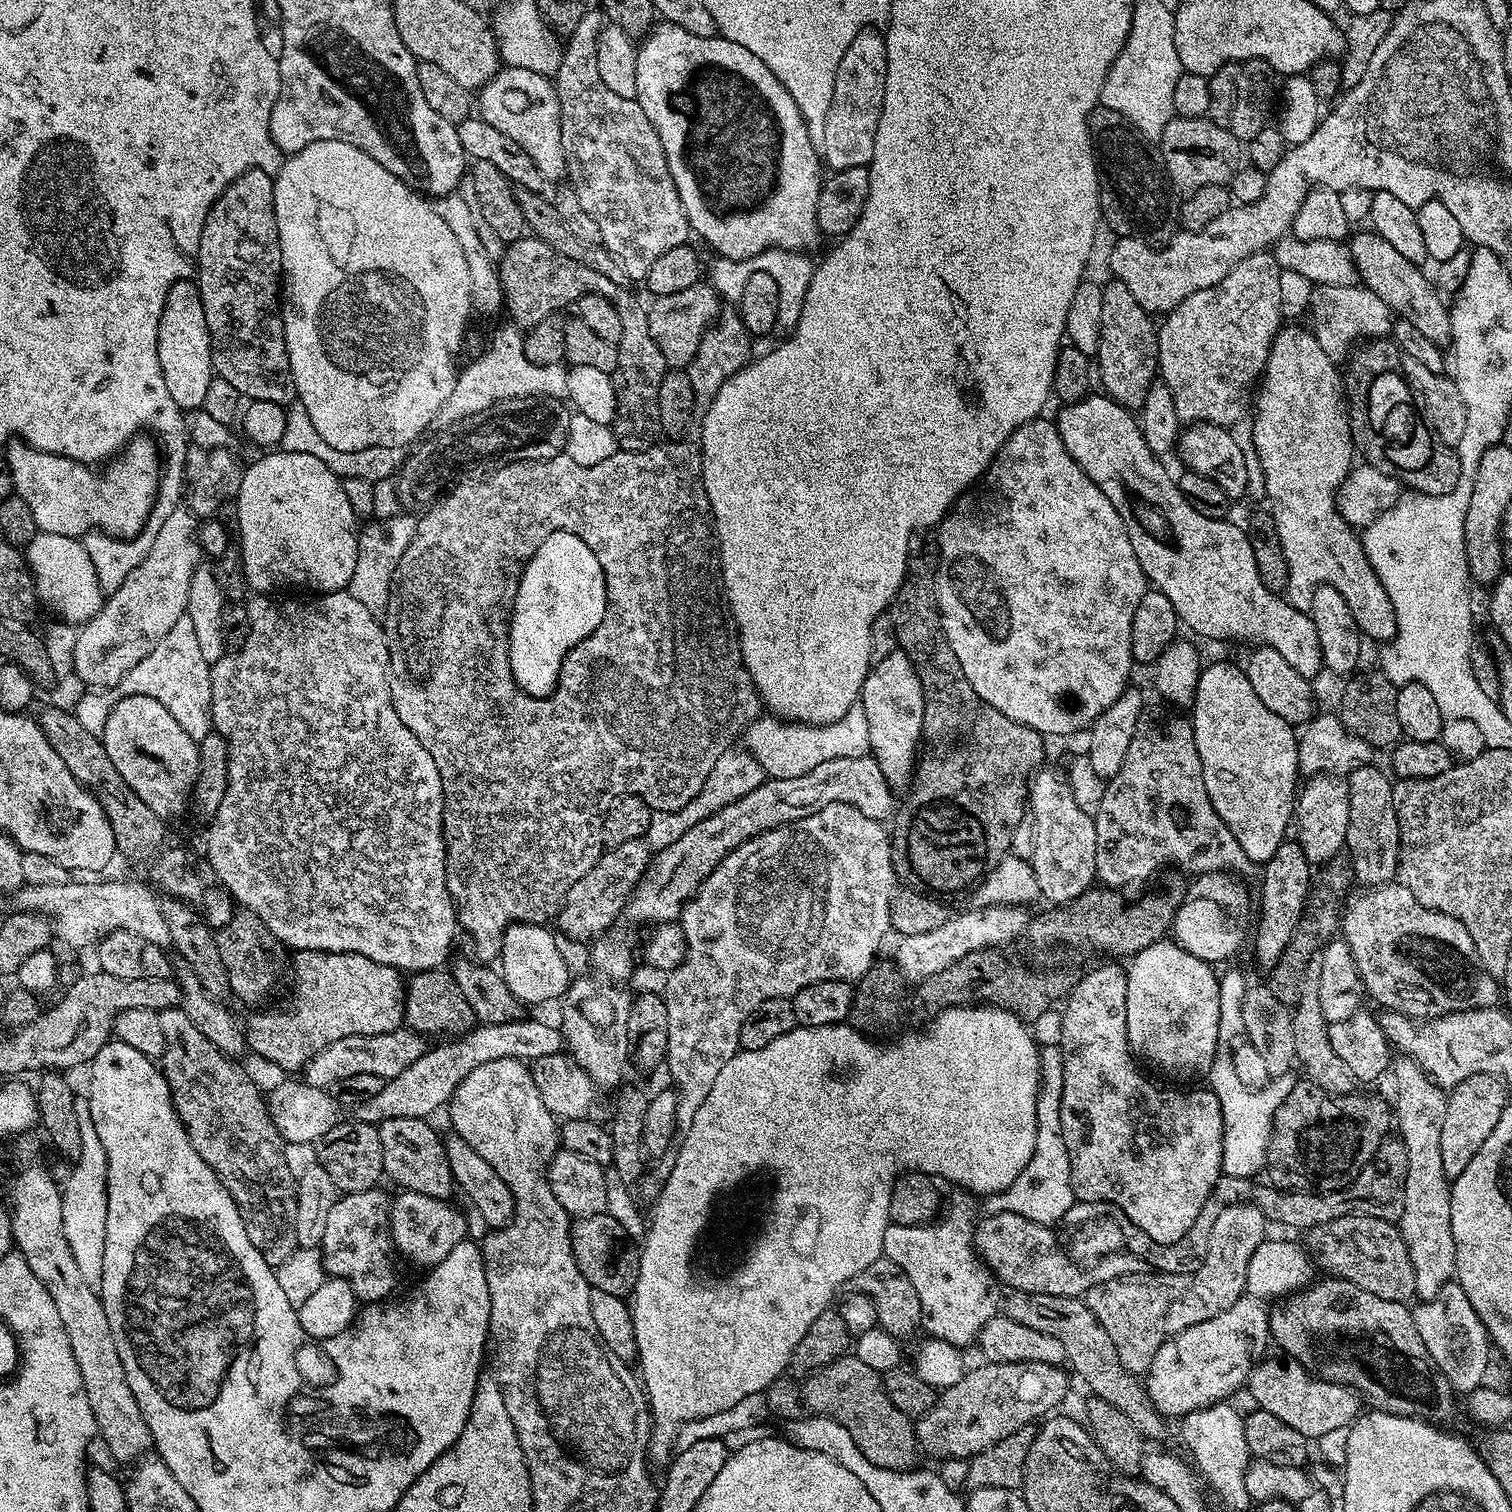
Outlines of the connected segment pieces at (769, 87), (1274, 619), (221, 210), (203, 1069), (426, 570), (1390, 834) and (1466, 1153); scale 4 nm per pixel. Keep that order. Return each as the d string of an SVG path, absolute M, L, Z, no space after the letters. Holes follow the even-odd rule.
M660 22L652 31L639 41L636 50L636 98L646 110L646 118L650 118L650 126L658 134L662 142L662 150L666 154L666 162L670 166L670 174L674 178L674 186L678 190L678 198L682 198L682 208L686 210L689 229L696 232L720 255L724 260L748 260L759 252L768 248L787 248L789 250L809 250L822 240L822 233L818 226L818 194L822 183L820 168L822 156L817 145L808 132L806 122L796 105L796 99L788 93L786 88L772 73L770 66L750 54L746 46L738 46L738 42L728 41L719 34L698 38L698 34L690 34L683 24L669 24Z
M1089 394L1083 400L1078 401L1077 404L1063 405L1059 409L1061 411L1060 417L1055 417L1054 423L1056 429L1060 432L1060 437L1070 454L1070 458L1074 458L1074 462L1078 462L1080 469L1095 482L1098 490L1102 490L1102 494L1106 494L1106 498L1110 498L1110 502L1118 510L1122 522L1126 526L1126 534L1130 534L1130 546L1134 546L1134 554L1138 554L1138 562L1142 566L1144 575L1148 577L1149 585L1155 591L1166 594L1166 598L1170 598L1170 606L1174 606L1177 621L1183 627L1185 624L1190 631L1197 632L1198 635L1205 636L1208 640L1241 640L1244 644L1252 644L1251 646L1273 648L1278 650L1278 654L1282 654L1282 658L1286 658L1286 662L1290 662L1290 666L1294 666L1294 670L1298 670L1298 674L1309 678L1315 677L1315 672L1321 671L1322 668L1318 630L1307 611L1296 608L1293 604L1288 603L1287 599L1281 598L1277 593L1271 592L1262 584L1258 574L1258 566L1255 565L1254 550L1251 549L1247 531L1241 525L1239 528L1238 525L1231 524L1231 519L1211 520L1206 518L1206 514L1198 514L1198 510L1194 510L1194 506L1190 506L1190 502L1186 502L1186 498L1181 494L1179 483L1172 480L1170 474L1166 474L1162 462L1158 462L1158 458L1154 458L1150 446L1146 446L1144 431L1140 429L1137 417L1129 409L1123 408L1121 404L1117 404L1111 396L1107 394L1096 395Z
M251 168L243 172L238 178L234 178L234 182L227 184L224 187L223 194L213 202L212 208L208 211L206 222L202 226L202 238L194 261L195 275L200 275L200 280L198 279L200 301L206 310L206 326L210 330L210 338L212 339L212 371L215 375L226 378L226 382L230 382L230 386L234 386L234 390L238 390L238 394L245 401L261 400L262 402L274 402L287 406L296 400L296 384L292 380L290 358L284 341L284 317L282 315L283 271L280 235L278 234L278 222L274 210L274 180L265 169Z
M183 1007L167 1008L160 1013L162 1036L166 1038L166 1046L162 1057L162 1071L168 1079L172 1091L172 1105L176 1107L180 1121L188 1132L190 1146L214 1170L214 1174L222 1182L222 1186L234 1198L238 1210L242 1214L242 1222L246 1226L246 1234L250 1242L254 1242L254 1250L266 1258L266 1262L275 1270L296 1252L296 1181L286 1166L284 1153L285 1141L274 1126L272 1115L268 1109L265 1093L239 1068L237 1061L220 1048L193 1020L184 1013Z
M657 442L653 448L641 452L618 450L606 458L606 462L598 462L594 466L578 466L574 458L561 454L551 456L543 465L539 462L537 465L524 464L523 467L508 468L486 484L466 488L461 482L457 483L419 517L417 532L396 566L388 610L382 616L388 647L388 689L394 710L398 710L398 718L402 718L406 730L410 730L410 734L422 742L426 754L434 758L434 766L438 766L444 791L448 892L456 905L459 927L474 938L477 961L492 962L492 959L495 961L501 955L501 940L508 925L547 925L555 917L560 901L570 886L574 886L574 882L578 882L578 878L582 878L582 874L589 872L594 862L598 862L606 848L604 796L637 796L645 800L653 812L681 811L688 807L690 794L703 789L707 776L714 769L714 762L733 747L732 739L735 736L737 739L761 715L762 701L756 687L752 685L750 674L744 668L744 659L740 657L740 637L736 634L736 625L732 622L722 591L720 550L710 498L704 489L700 496L706 498L700 500L700 508L696 508L696 504L688 504L688 508L676 508L680 500L676 500L676 496L668 496L668 492L680 492L680 480L676 480L676 476L680 476L680 464L688 468L688 464L696 460L697 445L692 442L680 443L684 442ZM555 532L578 534L578 538L582 538L582 542L594 550L594 558L598 558L598 566L602 566L604 584L608 588L608 605L600 625L564 657L555 690L548 696L528 696L516 685L512 667L508 664L510 609L516 601L516 591L525 564L536 554L538 546L542 546L542 542L546 542L546 538ZM636 632L641 632L648 640L639 644Z
M1363 764L1348 773L1350 794L1350 826L1346 826L1346 855L1352 861L1355 883L1376 888L1397 879L1400 862L1400 831L1392 797L1393 781L1372 764Z
M1483 1072L1466 1078L1447 1093L1446 1118L1442 1118L1442 1170L1449 1181L1456 1180L1458 1174L1470 1166L1470 1158L1482 1150L1482 1142L1486 1142L1494 1126L1498 1126L1498 1118L1509 1111L1508 1092L1504 1088L1507 1088L1505 1081L1499 1076Z

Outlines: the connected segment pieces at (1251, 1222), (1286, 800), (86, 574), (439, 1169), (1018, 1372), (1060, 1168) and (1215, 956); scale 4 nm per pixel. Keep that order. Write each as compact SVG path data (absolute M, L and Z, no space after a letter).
M1252 1202L1229 1203L1228 1207L1222 1210L1222 1214L1218 1214L1218 1218L1214 1218L1214 1226L1210 1230L1210 1242L1206 1246L1204 1264L1198 1271L1192 1273L1190 1277L1192 1285L1189 1288L1187 1285L1186 1291L1172 1303L1164 1319L1164 1327L1169 1333L1175 1334L1190 1326L1198 1326L1198 1322L1206 1322L1210 1318L1230 1310L1230 1306L1234 1306L1234 1302L1238 1302L1240 1297L1245 1295L1248 1287L1250 1258L1254 1258L1254 1250L1258 1250L1260 1243L1269 1235L1268 1228L1270 1228L1270 1222L1262 1214L1262 1210Z
M1212 664L1209 668L1207 665L1201 671L1196 700L1190 707L1190 719L1194 742L1198 746L1198 758L1202 762L1206 794L1218 818L1226 822L1230 834L1234 834L1249 861L1268 860L1289 835L1294 820L1294 805L1298 799L1298 736L1293 725L1278 718L1274 710L1266 710L1258 694L1254 694L1254 686L1250 686L1245 669L1235 668L1232 664Z
M39 531L26 546L26 559L32 571L37 599L61 621L82 626L99 613L104 603L104 593L97 580L94 564L83 543L73 536Z
M390 1118L381 1120L378 1127L382 1138L382 1162L384 1176L405 1192L417 1192L427 1196L451 1197L454 1181L444 1141L439 1131L428 1125L424 1118Z
M987 1362L981 1363L981 1368L976 1368L973 1370L965 1371L964 1377L958 1382L954 1382L954 1386L943 1389L936 1397L936 1405L928 1411L924 1416L919 1417L915 1421L914 1427L916 1429L916 1443L918 1445L919 1451L924 1452L928 1456L933 1456L936 1462L943 1462L945 1460L968 1460L969 1458L978 1455L979 1452L987 1452L992 1445L997 1444L999 1440L1006 1439L1010 1434L1017 1432L1019 1428L1031 1425L1033 1422L1031 1420L1039 1418L1044 1418L1049 1415L1064 1400L1064 1395L1068 1392L1068 1376L1069 1373L1065 1371L1063 1367L1047 1364L1046 1362L1006 1362L1005 1364L990 1364Z
M1057 1045L1044 1046L1040 1051L1041 1082L1036 1100L1035 1150L1022 1173L1004 1192L985 1197L984 1212L992 1215L1000 1211L1020 1214L1032 1222L1054 1226L1063 1221L1065 1212L1075 1205L1072 1179L1070 1178L1069 1151L1061 1128L1062 1062Z
M1227 871L1222 872L1201 872L1195 877L1196 880L1184 889L1184 901L1180 904L1180 909L1176 912L1170 927L1171 935L1178 941L1180 947L1187 952L1193 952L1205 960L1207 964L1219 965L1219 960L1228 960L1240 948L1240 943L1244 940L1244 919L1248 916L1248 892L1235 880L1235 875Z

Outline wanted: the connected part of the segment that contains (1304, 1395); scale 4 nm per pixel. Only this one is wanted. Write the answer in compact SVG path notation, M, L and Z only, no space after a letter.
M1291 1358L1268 1359L1261 1359L1253 1367L1247 1391L1252 1391L1257 1409L1274 1414L1274 1418L1282 1418L1286 1426L1294 1426L1294 1430L1307 1436L1309 1441L1316 1442L1320 1436L1338 1426L1351 1425L1361 1415L1361 1397L1351 1388L1321 1380Z

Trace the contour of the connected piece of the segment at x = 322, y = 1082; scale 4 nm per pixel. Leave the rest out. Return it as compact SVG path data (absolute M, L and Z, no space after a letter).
M407 1026L395 1028L393 1032L386 1034L338 1038L338 1042L328 1046L324 1052L319 1052L310 1061L307 1068L303 1069L302 1076L310 1086L322 1089L339 1085L346 1078L354 1078L354 1074L378 1074L387 1082L402 1074L402 1070L406 1070L410 1062L418 1062L425 1051L425 1037Z

